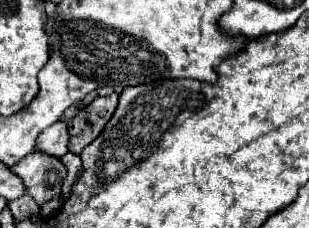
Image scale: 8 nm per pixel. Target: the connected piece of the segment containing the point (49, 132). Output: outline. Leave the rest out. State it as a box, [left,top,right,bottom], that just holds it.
[36,121,68,157]

